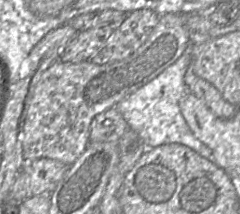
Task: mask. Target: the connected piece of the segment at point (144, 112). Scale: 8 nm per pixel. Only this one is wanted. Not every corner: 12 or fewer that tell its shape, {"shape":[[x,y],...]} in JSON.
{"shape":[[191,43],[115,107],[147,149],[179,143],[213,161],[179,107]]}

